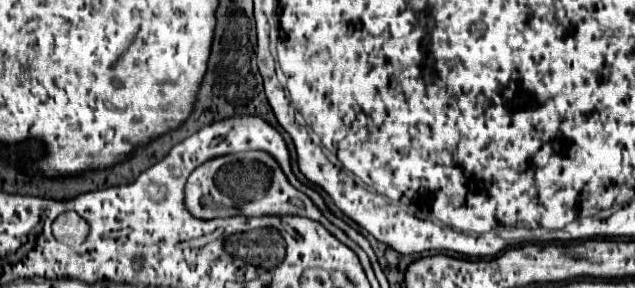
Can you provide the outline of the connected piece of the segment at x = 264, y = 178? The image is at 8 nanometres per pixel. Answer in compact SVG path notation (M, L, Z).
M247 151L237 155L223 155L199 165L185 183L185 207L197 219L215 217L265 217L265 215L299 215L321 223L323 213L313 205L313 201L289 185L277 161L263 151Z

